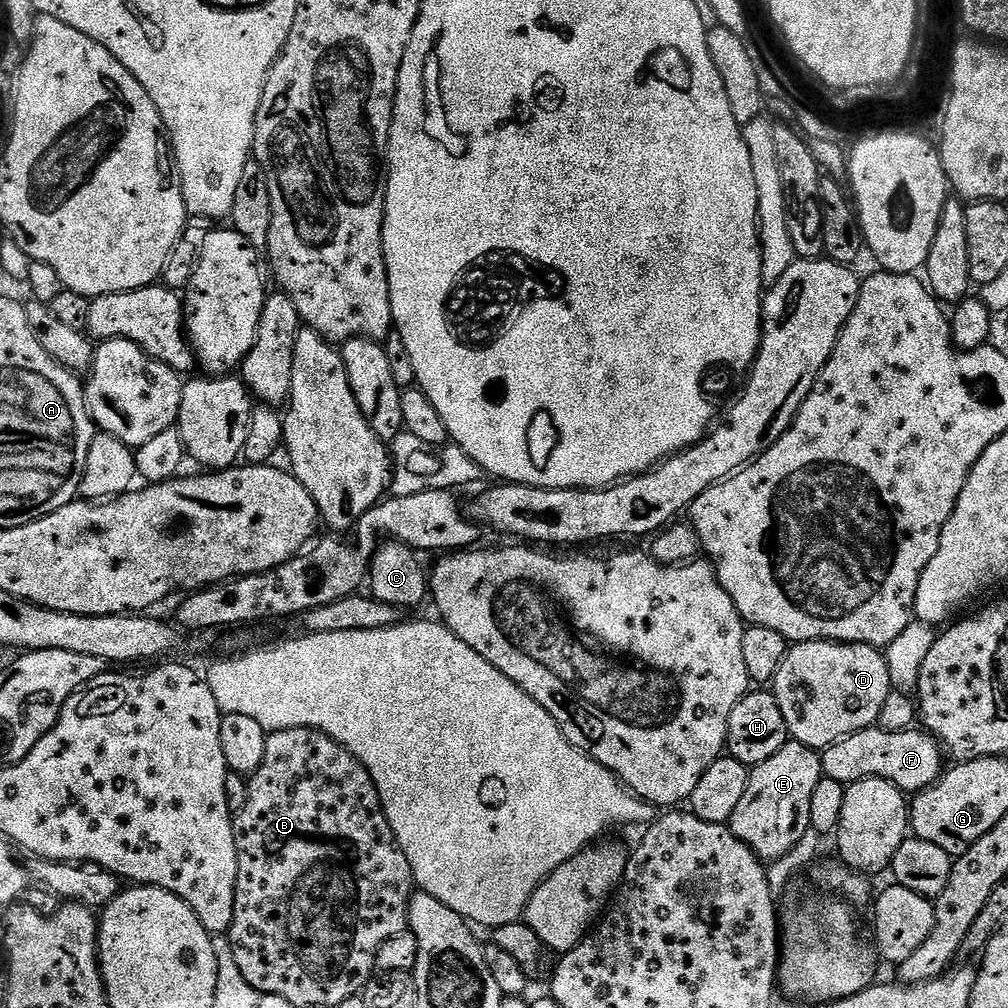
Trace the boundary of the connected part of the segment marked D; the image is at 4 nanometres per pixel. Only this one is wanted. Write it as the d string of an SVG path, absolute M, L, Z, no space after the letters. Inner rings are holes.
M815 640L814 642L806 642L805 644L792 644L774 681L774 695L778 706L782 710L782 718L786 718L789 737L797 740L799 744L805 744L817 750L829 748L836 740L846 738L850 734L862 731L864 728L873 727L877 723L879 715L882 714L882 708L886 703L887 696L892 692L890 670L888 669L884 652L881 649L871 648L865 644L835 644L832 640Z

